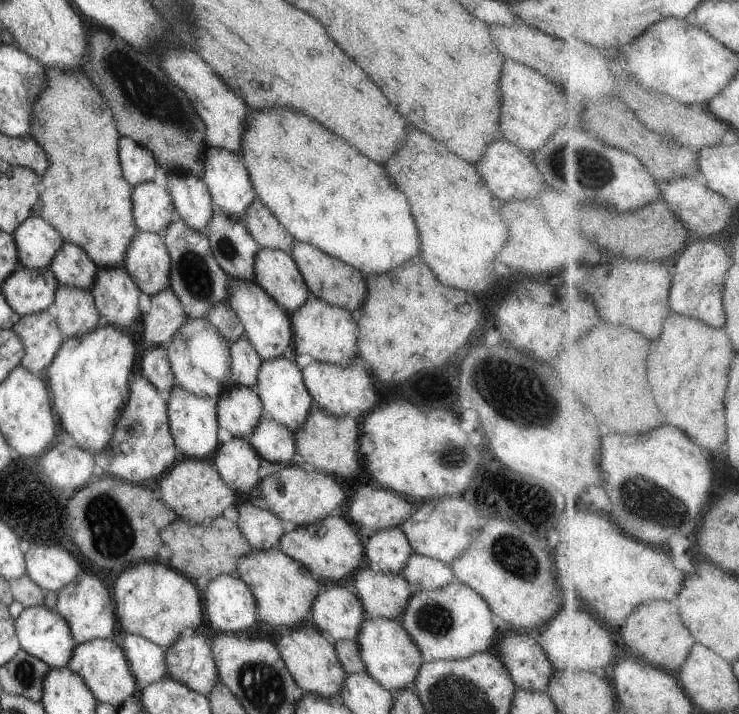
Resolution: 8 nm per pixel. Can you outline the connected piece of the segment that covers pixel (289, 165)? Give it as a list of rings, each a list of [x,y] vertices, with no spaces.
[[[286,108],[254,112],[254,118],[248,120],[248,128],[242,136],[240,158],[250,175],[257,198],[274,213],[295,240],[312,244],[350,264],[365,278],[386,274],[420,254],[420,236],[410,214],[412,208],[408,198],[396,188],[386,170],[366,156],[360,156],[350,148],[350,144],[322,128],[322,124],[308,120],[308,116],[294,114]]]

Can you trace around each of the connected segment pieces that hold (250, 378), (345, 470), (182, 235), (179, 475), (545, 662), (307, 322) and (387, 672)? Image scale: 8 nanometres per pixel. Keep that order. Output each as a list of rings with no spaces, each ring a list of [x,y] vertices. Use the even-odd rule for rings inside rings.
[[[242,336],[240,340],[229,343],[231,354],[231,377],[233,382],[251,388],[256,382],[263,360],[258,356],[252,342]]]
[[[313,406],[308,414],[308,420],[295,432],[296,452],[306,460],[308,467],[322,470],[326,474],[334,475],[338,480],[340,476],[352,476],[358,472],[358,438],[360,436],[360,420],[352,416],[330,416],[322,408]]]
[[[184,220],[172,222],[162,235],[172,263],[169,288],[176,292],[187,318],[190,320],[207,318],[208,312],[214,308],[214,304],[226,302],[230,276],[216,262],[208,237],[204,236],[202,232],[186,226]]]
[[[185,458],[180,460],[160,476],[161,499],[172,508],[178,518],[190,520],[192,524],[202,524],[205,520],[224,514],[226,508],[236,506],[236,492],[220,478],[211,459]]]
[[[513,631],[498,644],[500,660],[518,689],[546,692],[555,672],[542,646],[528,632]]]
[[[311,297],[302,308],[289,314],[292,325],[292,348],[297,354],[308,354],[314,361],[328,364],[346,364],[354,360],[358,354],[358,326],[352,318],[352,313],[346,308],[330,306],[320,298]]]
[[[367,618],[360,628],[360,634],[356,636],[356,642],[362,662],[364,662],[365,671],[376,682],[379,682],[393,694],[398,690],[404,690],[404,688],[412,688],[412,684],[420,672],[420,666],[425,660],[398,620]]]

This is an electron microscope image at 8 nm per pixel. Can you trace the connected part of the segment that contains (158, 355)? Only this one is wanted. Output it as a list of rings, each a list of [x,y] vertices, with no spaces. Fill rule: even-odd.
[[[149,347],[142,357],[140,368],[142,376],[146,376],[163,394],[167,394],[177,386],[165,348]]]

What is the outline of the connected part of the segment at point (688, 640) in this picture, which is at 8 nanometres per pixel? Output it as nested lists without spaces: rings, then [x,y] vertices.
[[[664,599],[651,601],[638,608],[638,612],[630,616],[630,622],[622,630],[622,634],[633,655],[646,656],[650,663],[661,665],[674,673],[680,672],[682,666],[685,666],[698,643],[697,637],[684,622],[681,608]]]

